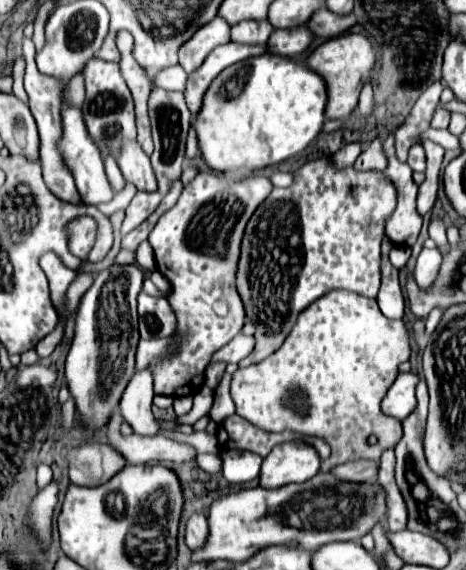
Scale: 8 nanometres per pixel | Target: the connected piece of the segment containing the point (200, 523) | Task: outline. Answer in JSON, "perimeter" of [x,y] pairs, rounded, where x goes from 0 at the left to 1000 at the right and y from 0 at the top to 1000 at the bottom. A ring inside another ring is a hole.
{"perimeter":[[[416,900],[399,921],[399,956],[412,967],[421,967],[421,963],[438,960],[442,946],[446,946],[446,914],[438,904]]]}

